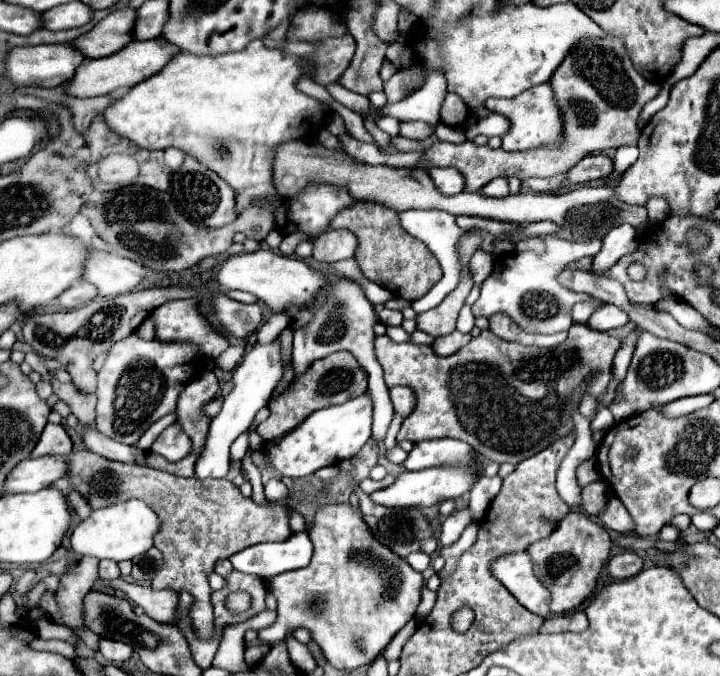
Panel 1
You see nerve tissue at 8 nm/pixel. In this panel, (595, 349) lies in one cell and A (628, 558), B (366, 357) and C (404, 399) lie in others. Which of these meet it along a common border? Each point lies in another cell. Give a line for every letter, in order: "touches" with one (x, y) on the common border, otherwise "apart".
A: apart
B: touches (379, 364)
C: touches (414, 394)

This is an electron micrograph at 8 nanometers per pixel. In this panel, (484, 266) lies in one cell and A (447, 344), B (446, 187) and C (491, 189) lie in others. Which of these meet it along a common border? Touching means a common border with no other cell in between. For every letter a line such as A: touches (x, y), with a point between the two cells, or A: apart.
A: apart
B: apart
C: apart

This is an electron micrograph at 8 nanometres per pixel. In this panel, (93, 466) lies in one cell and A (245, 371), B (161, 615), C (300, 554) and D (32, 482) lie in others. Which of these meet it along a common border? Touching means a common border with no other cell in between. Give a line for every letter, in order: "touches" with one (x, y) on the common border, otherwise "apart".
A: touches (209, 477)
B: touches (164, 588)
C: touches (258, 543)
D: touches (67, 465)

